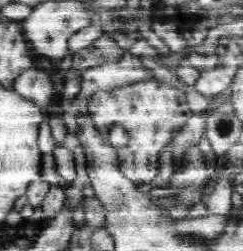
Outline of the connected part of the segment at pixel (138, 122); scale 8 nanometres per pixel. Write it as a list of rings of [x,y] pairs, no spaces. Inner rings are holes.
[[[157,79],[137,82],[130,87],[95,93],[89,101],[88,120],[94,125],[99,139],[117,154],[117,165],[126,178],[141,183],[153,181],[161,173],[161,154],[167,149],[179,130],[193,115],[187,104],[187,95],[180,89],[162,84]],[[119,125],[127,133],[125,147],[113,147],[109,141],[111,129]]]

